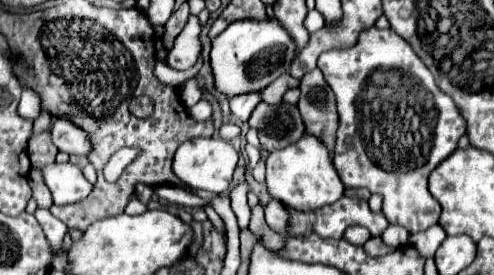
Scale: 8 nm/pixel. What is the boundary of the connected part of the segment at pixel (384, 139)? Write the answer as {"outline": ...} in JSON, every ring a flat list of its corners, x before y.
{"outline":[[372,26,360,32,354,46,324,52,318,58,318,68,322,70,326,84,334,90,338,102,340,126,334,168,342,184,346,188,368,188,372,194,380,194,384,200,382,212,388,222,404,226,410,234,436,224,440,218,440,204,428,190,428,176,458,148,458,140,466,134,466,120,454,100,436,86,434,76,424,62,392,28,380,30]]}

